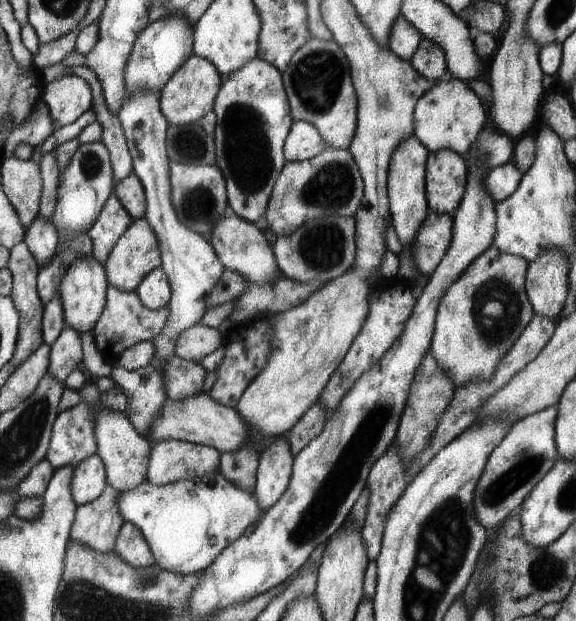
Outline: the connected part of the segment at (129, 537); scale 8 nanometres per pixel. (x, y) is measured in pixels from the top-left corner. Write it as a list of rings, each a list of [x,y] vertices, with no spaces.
[[[125,521],[119,531],[114,553],[134,567],[147,568],[154,566],[157,561],[151,552],[150,544],[143,536],[139,527]]]

